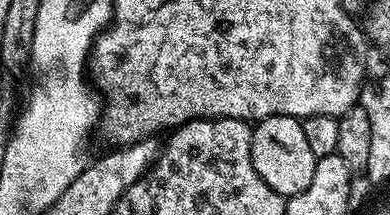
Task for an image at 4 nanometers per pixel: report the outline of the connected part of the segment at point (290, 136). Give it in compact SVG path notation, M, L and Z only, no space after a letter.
M269 116L252 125L251 162L259 178L263 178L263 182L267 182L271 190L286 198L303 194L303 190L311 186L311 177L315 175L318 162L317 156L307 146L301 123L296 116Z

